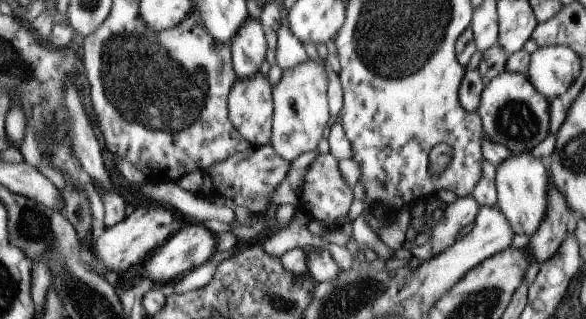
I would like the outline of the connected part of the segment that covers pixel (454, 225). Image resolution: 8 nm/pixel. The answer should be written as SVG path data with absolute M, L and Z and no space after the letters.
M471 194L447 204L443 218L432 227L430 239L425 244L411 246L406 251L420 263L444 250L459 238L458 231L475 219L479 206Z

